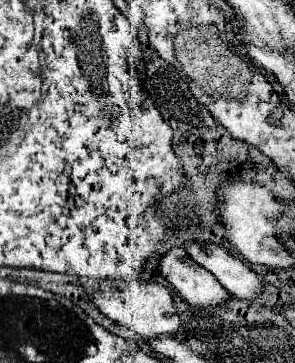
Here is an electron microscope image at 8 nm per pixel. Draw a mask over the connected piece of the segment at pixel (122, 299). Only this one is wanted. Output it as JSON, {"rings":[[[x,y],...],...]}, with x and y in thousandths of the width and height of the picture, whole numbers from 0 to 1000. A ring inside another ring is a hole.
{"rings":[[[451,774],[451,780],[431,780],[431,791],[403,791],[397,802],[329,807],[322,818],[308,818],[308,829],[369,879],[444,901],[492,939],[532,934],[546,923],[600,928],[600,917],[614,912],[614,879],[607,879],[607,862],[593,851],[593,840],[586,840],[586,807],[566,791],[553,791],[546,780]]]}

